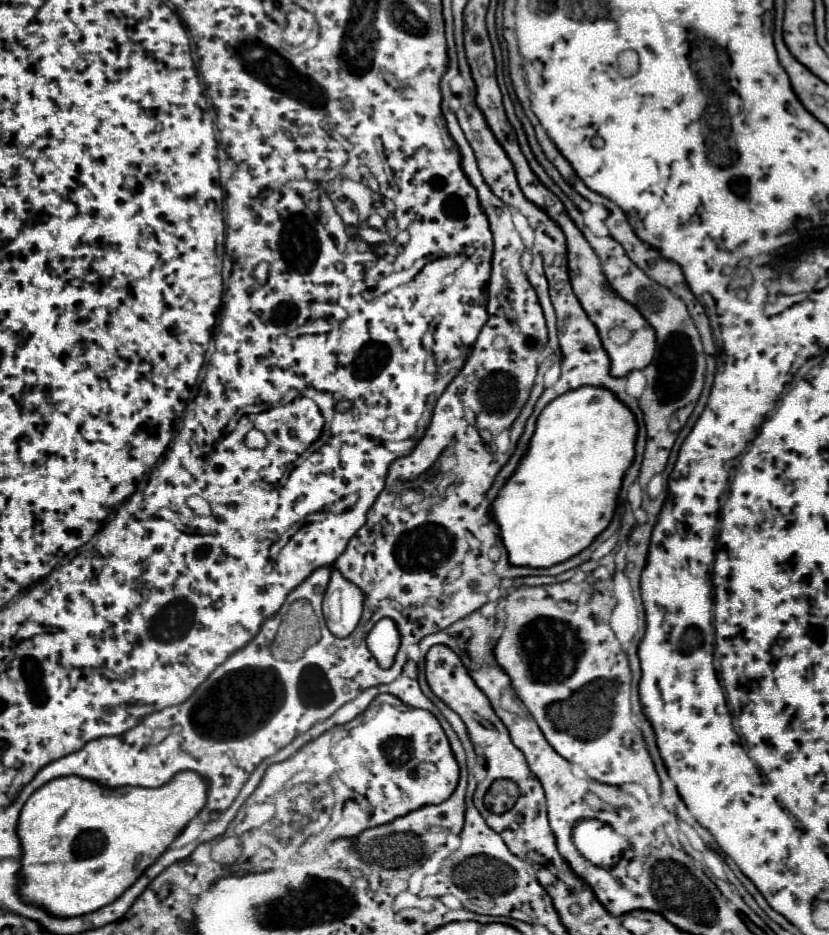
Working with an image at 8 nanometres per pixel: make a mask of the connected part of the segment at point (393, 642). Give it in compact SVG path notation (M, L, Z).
M382 618L366 634L366 644L378 665L383 669L390 668L400 646L400 634L396 632L396 624L392 624L392 620L388 618Z

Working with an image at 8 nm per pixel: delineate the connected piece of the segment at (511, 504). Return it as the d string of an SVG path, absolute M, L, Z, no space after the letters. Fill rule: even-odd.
M576 388L558 396L542 410L526 454L500 488L490 510L512 566L548 568L576 556L592 544L612 520L622 478L634 460L636 432L632 412L612 392L604 392L604 388Z

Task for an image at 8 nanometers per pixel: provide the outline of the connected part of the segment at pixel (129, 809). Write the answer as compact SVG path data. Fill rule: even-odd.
M180 772L180 776L176 776L172 784L164 784L164 788L106 788L80 776L50 780L26 800L18 818L16 834L22 848L18 896L26 904L42 908L54 918L90 914L122 896L124 890L128 890L174 842L200 808L204 808L204 784L200 784L192 772Z

